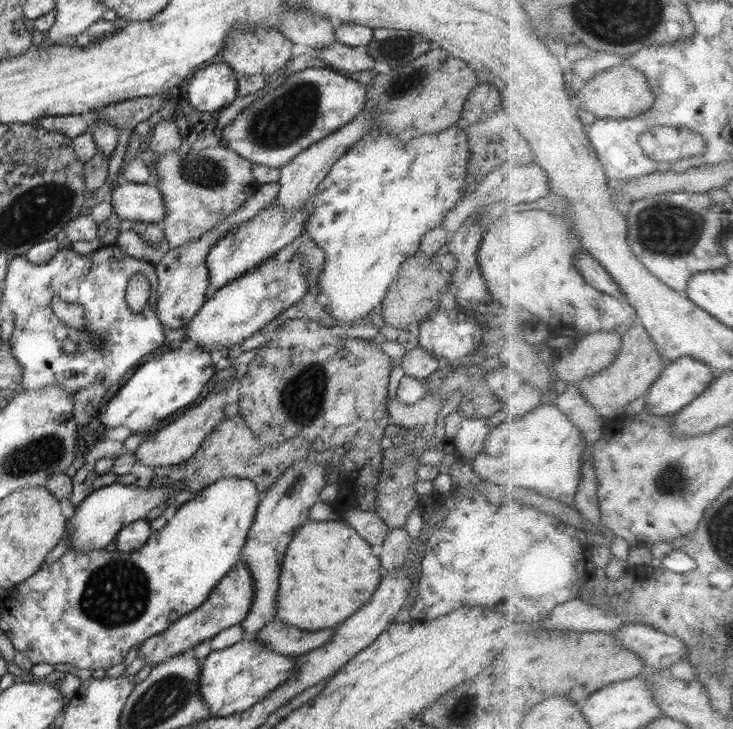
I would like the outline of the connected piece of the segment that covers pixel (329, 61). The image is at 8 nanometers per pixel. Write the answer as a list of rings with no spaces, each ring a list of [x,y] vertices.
[[[338,42],[314,52],[314,55],[322,57],[328,68],[347,75],[374,69],[376,64],[366,47],[352,47]]]

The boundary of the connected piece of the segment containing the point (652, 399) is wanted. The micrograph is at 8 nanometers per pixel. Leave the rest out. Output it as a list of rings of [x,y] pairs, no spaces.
[[[688,356],[668,363],[661,378],[658,378],[656,384],[653,384],[648,392],[644,410],[648,410],[652,415],[658,415],[659,417],[674,416],[677,412],[682,412],[689,404],[692,404],[692,401],[701,397],[717,377],[713,366],[698,360],[698,358]]]

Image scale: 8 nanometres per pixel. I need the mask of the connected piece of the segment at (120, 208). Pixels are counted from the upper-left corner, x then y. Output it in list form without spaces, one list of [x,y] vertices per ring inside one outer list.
[[[121,179],[110,195],[112,212],[122,220],[160,223],[166,216],[164,195],[154,182],[138,184]]]

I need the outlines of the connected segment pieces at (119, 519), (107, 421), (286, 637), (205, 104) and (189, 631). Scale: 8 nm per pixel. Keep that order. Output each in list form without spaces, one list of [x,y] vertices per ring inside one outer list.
[[[112,484],[104,486],[90,494],[78,507],[68,526],[74,525],[69,540],[72,543],[70,550],[76,552],[87,552],[87,550],[102,550],[116,539],[118,532],[124,526],[146,520],[148,514],[157,506],[162,506],[176,494],[179,494],[181,484],[169,484],[163,487],[139,487],[135,485],[124,486],[122,484]]]
[[[186,340],[179,348],[174,347],[160,354],[157,352],[152,360],[140,365],[131,379],[119,388],[118,394],[104,405],[104,412],[98,414],[102,424],[108,429],[124,426],[130,434],[140,434],[156,427],[159,421],[176,410],[192,406],[216,372],[210,354],[210,351]]]
[[[271,621],[254,638],[270,645],[278,654],[296,656],[324,646],[326,642],[330,642],[330,638],[334,637],[337,630],[334,626],[334,628],[311,632],[292,628],[292,626],[286,628],[286,626],[284,622]]]
[[[224,62],[210,64],[197,70],[185,85],[188,103],[200,112],[215,115],[216,112],[230,106],[239,96],[237,75]]]
[[[239,562],[214,586],[212,594],[196,610],[182,615],[169,629],[141,643],[138,656],[146,658],[147,664],[152,668],[170,657],[194,648],[198,643],[212,640],[228,628],[241,625],[246,619],[246,614],[250,612],[254,590],[254,577],[250,576],[248,566],[244,562]]]

